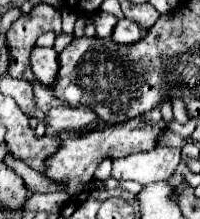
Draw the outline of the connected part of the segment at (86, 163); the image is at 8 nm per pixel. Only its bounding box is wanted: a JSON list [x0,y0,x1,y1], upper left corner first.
[45,118,163,196]

